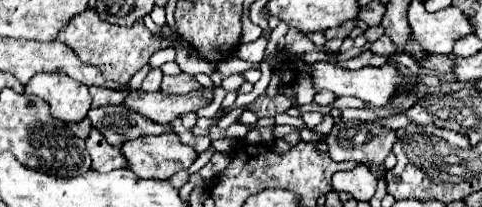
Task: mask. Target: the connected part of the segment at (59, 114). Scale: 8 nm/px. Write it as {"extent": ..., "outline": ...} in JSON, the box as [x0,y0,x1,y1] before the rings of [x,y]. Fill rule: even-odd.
{"extent":[25,73,91,123],"outline":[[[37,73],[25,87],[27,95],[41,97],[49,103],[51,115],[65,123],[79,123],[91,109],[89,89],[59,73]]]}

